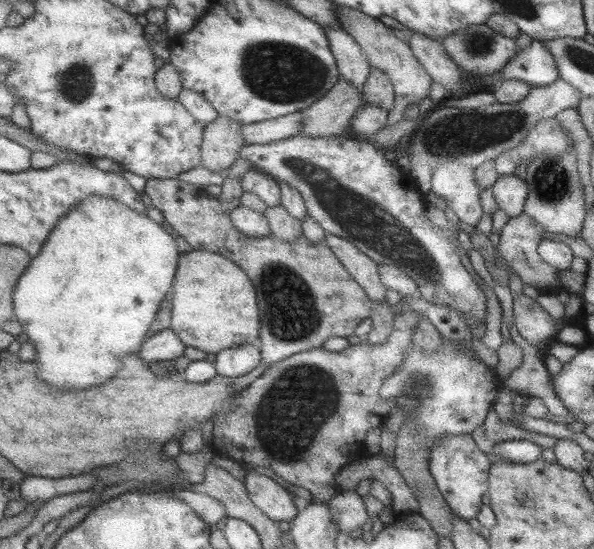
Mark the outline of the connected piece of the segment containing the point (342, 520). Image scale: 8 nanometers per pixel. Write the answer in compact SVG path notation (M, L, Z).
M355 490L341 491L329 502L334 521L342 532L360 529L370 517L364 499Z

